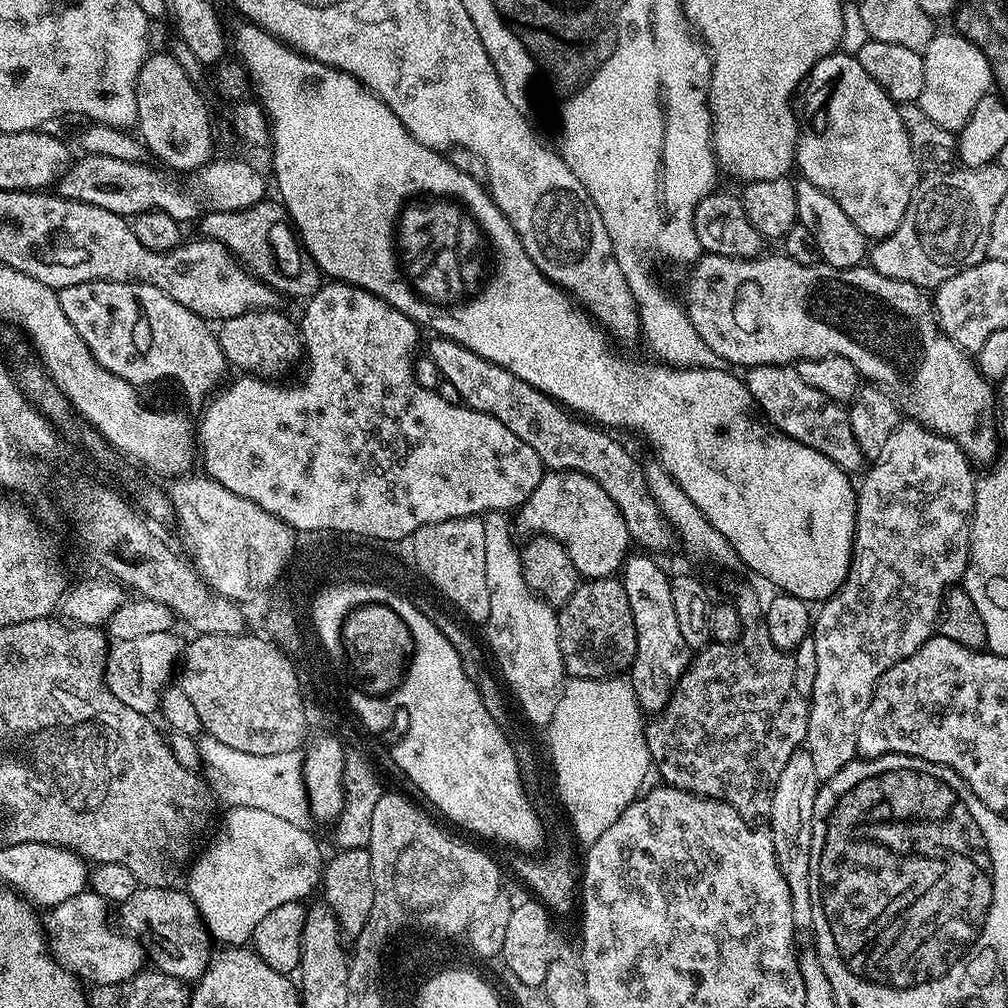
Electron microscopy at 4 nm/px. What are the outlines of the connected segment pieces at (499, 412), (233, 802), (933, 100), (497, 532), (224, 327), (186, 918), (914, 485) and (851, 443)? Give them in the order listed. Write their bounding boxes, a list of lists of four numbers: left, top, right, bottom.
[[426,336,674,554],[197,734,311,828],[918,31,993,133],[482,512,566,726],[218,310,302,378],[118,887,210,982],[806,418,976,782],[742,366,866,474]]

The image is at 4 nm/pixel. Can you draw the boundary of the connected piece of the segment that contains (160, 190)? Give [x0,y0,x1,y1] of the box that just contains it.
[58,154,197,222]

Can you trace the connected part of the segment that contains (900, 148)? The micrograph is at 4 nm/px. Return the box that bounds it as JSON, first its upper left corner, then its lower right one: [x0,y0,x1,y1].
[795,50,918,238]

